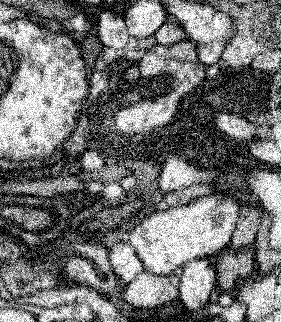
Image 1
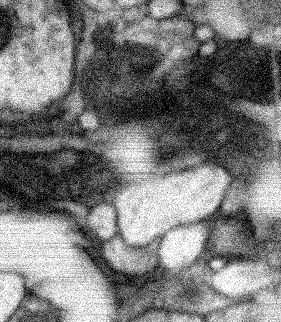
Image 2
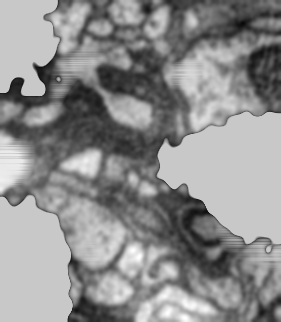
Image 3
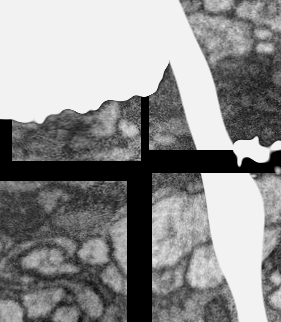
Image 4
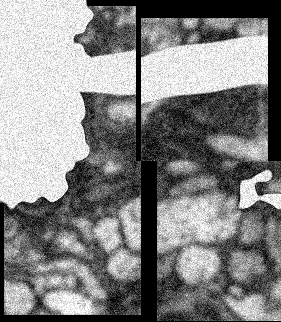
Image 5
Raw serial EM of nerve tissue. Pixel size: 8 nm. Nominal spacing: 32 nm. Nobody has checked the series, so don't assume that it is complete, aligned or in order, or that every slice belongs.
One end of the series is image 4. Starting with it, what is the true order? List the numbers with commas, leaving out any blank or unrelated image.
4, 2, 5, 1, 3

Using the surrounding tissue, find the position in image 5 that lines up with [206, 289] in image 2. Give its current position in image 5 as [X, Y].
[227, 312]

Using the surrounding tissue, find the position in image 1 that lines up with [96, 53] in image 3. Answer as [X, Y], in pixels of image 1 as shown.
[176, 58]

